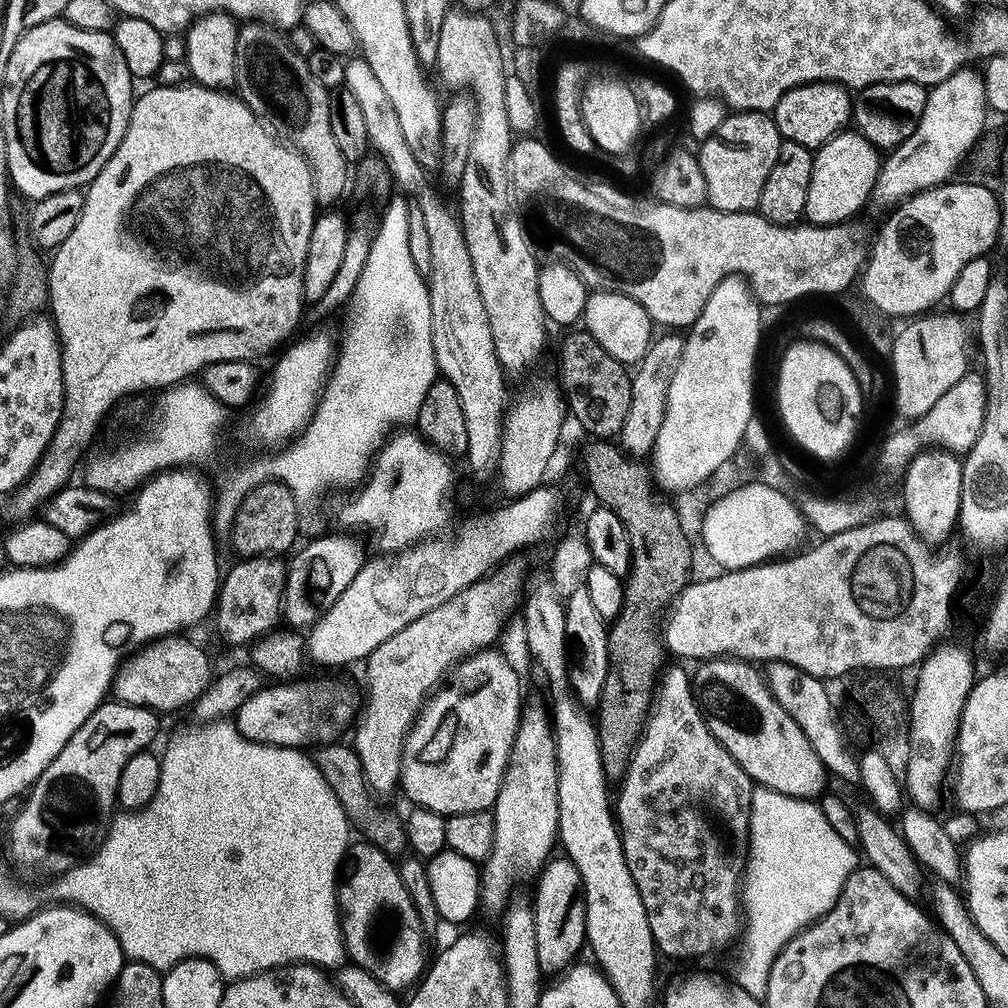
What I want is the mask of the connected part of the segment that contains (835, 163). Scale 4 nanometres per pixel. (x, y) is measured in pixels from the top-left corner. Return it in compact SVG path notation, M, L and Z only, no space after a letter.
M845 130L814 152L814 174L810 174L810 194L806 194L804 215L809 224L843 225L864 203L872 200L872 191L880 173L881 153L859 130Z

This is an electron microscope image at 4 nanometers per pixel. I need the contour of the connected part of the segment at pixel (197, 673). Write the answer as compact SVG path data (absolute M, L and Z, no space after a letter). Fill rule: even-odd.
M184 634L163 636L162 639L154 640L150 644L143 645L139 650L133 651L117 668L116 679L112 681L110 689L111 695L119 703L151 708L157 714L176 712L179 708L187 709L193 705L212 683L214 671L212 672L212 664L208 661L207 654L194 641L187 640L186 637L187 635Z

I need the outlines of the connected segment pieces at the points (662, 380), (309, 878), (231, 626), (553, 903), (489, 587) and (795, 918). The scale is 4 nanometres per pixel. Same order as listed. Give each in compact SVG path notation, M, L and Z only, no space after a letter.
M657 335L647 354L639 364L635 365L631 373L630 411L626 413L626 422L622 422L622 430L618 437L618 444L627 455L633 458L644 458L649 455L658 438L658 430L662 430L662 418L666 414L666 398L668 397L668 383L672 371L678 366L682 358L684 340L679 335Z
M231 719L197 723L194 728L180 732L160 756L162 778L158 790L146 807L124 810L113 815L108 833L99 848L87 857L85 864L77 863L55 877L52 892L57 901L75 906L96 916L118 938L125 957L137 964L148 964L157 970L173 968L180 960L200 956L208 960L225 978L254 976L258 972L271 972L286 964L315 964L325 970L336 970L345 963L342 924L338 919L338 873L350 847L350 823L343 806L327 785L322 771L311 760L307 751L298 748L277 748L275 744L255 744L236 729Z
M253 556L238 562L223 575L217 591L214 617L216 632L226 643L248 646L279 625L288 570L285 561L274 556Z
M567 858L549 859L540 870L536 884L534 911L537 928L538 966L545 977L556 978L577 963L580 951L586 948L586 910L584 883L578 866Z
M516 558L509 559L499 565L495 574L422 614L366 657L368 700L355 725L352 747L370 790L383 796L397 789L405 738L429 692L439 687L462 659L491 647L501 637L506 624L504 616L521 607L523 588L524 568Z
M753 787L748 819L748 858L742 877L744 945L740 948L740 961L736 964L735 983L757 998L767 993L768 975L778 954L808 925L815 924L834 907L846 878L858 867L856 856L858 860L857 849L834 834L834 826L826 822L819 803L790 798L769 788Z

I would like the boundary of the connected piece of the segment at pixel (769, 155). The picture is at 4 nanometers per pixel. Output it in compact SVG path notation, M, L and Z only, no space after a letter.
M738 112L725 115L724 121L699 145L698 155L702 174L706 178L707 203L722 212L750 212L760 207L762 186L778 162L778 150L782 137L775 119L767 112Z

